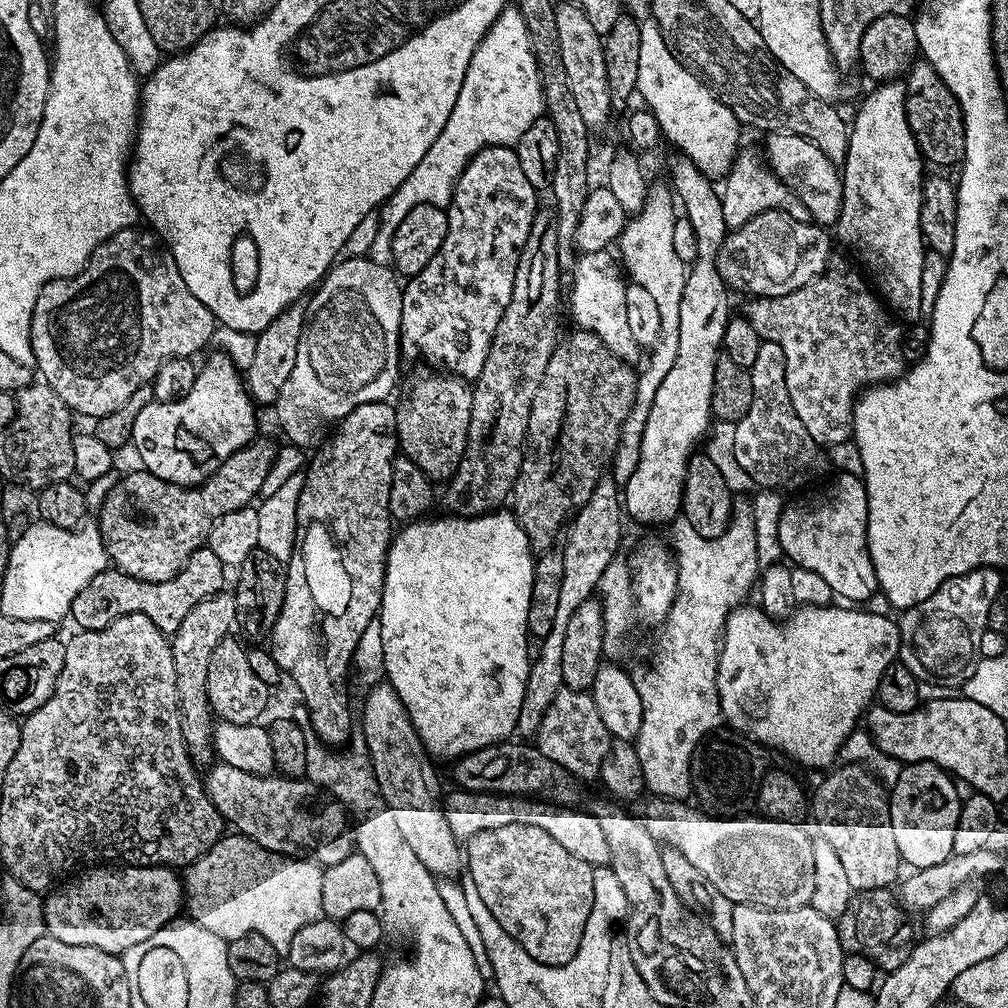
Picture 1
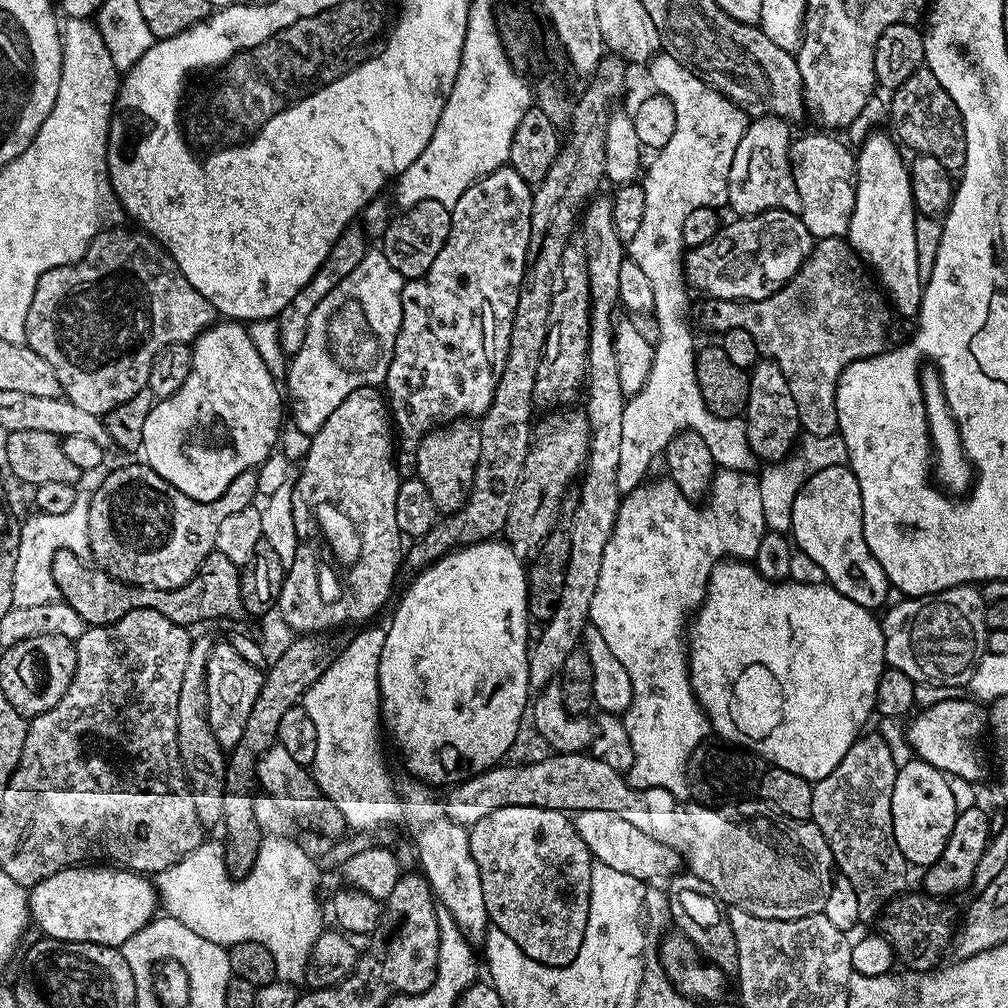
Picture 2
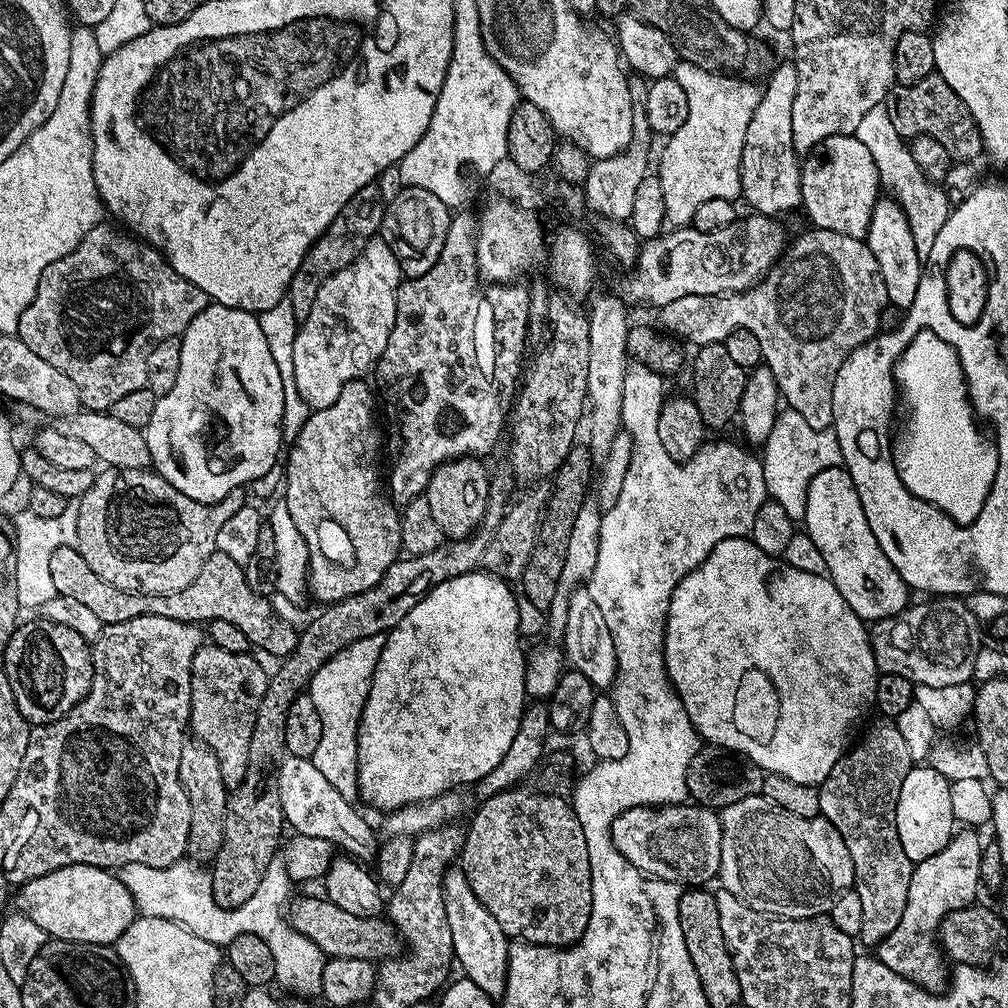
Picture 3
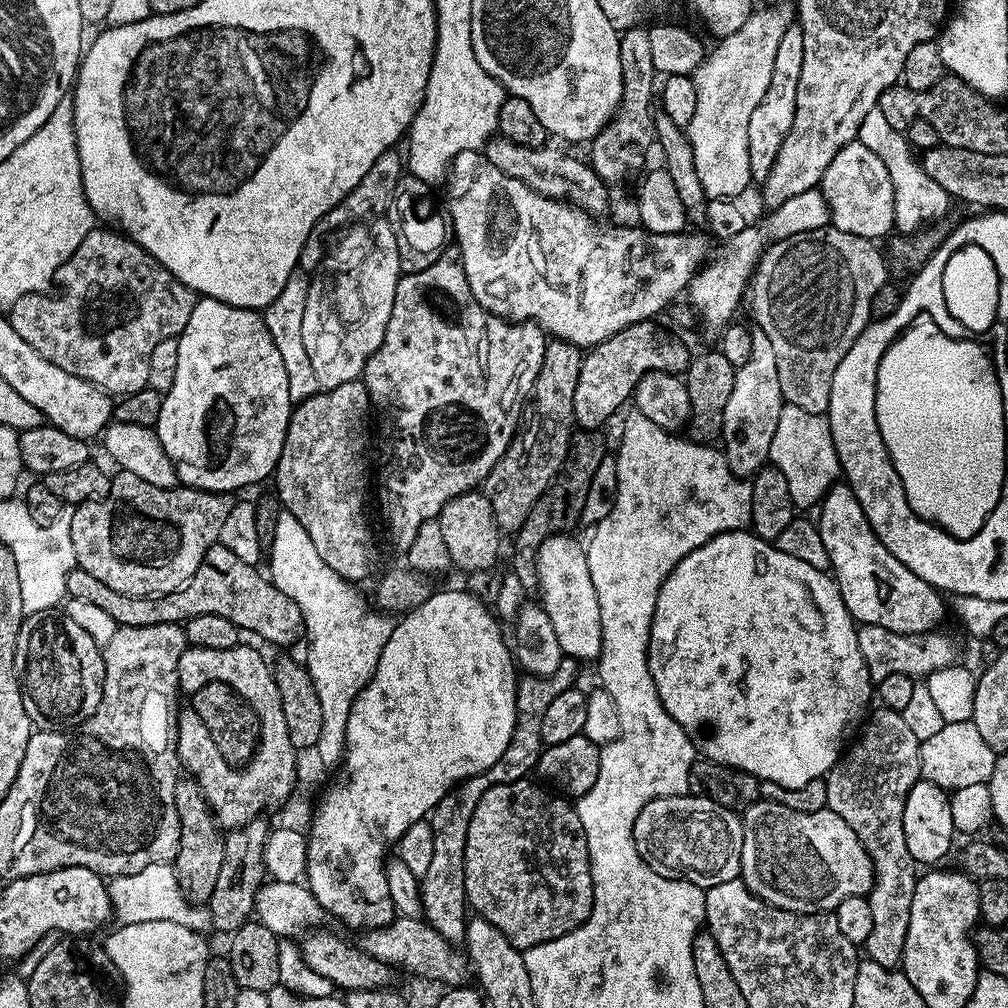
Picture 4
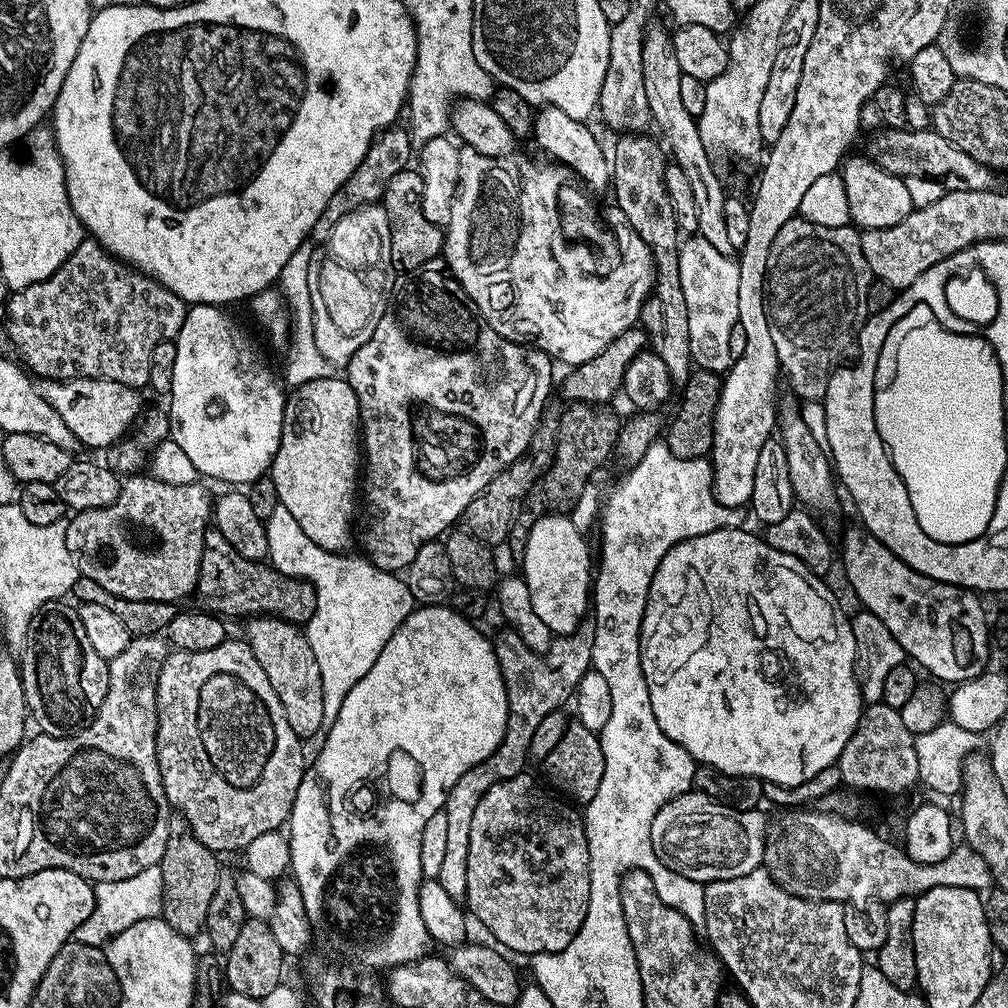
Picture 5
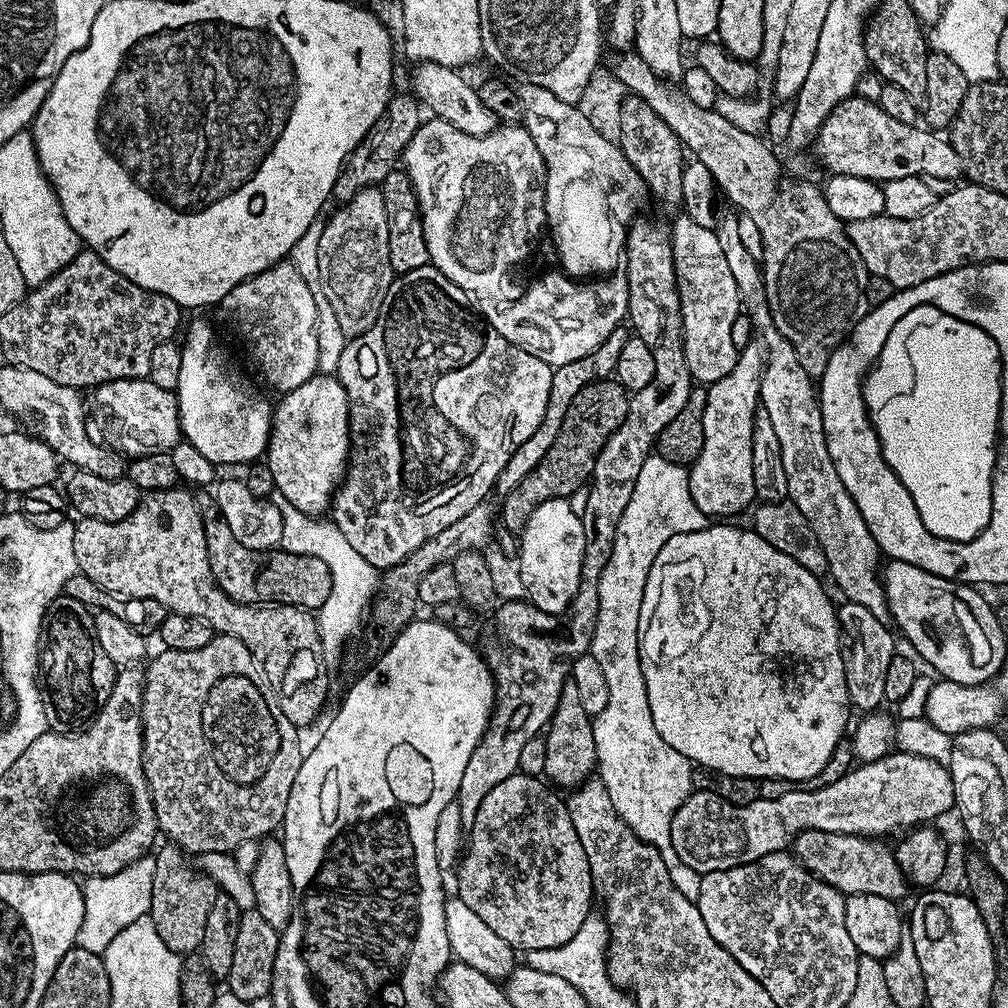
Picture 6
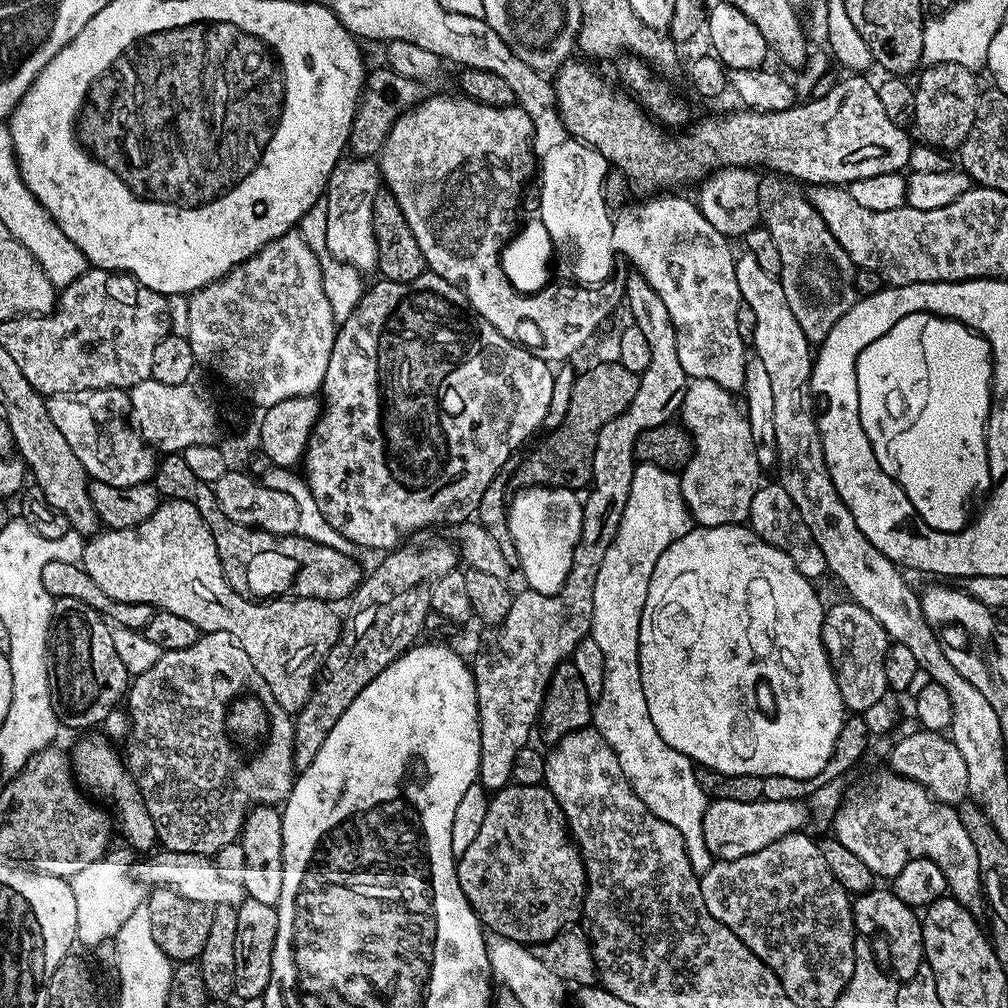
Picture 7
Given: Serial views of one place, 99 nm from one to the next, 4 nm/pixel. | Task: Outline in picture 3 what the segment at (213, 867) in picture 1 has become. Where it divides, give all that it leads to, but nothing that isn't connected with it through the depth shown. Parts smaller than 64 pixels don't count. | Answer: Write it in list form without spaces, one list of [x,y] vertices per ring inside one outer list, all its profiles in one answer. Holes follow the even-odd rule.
[[[188,858],[165,868],[130,862],[118,869],[118,875],[122,886],[130,890],[139,915],[173,920],[190,930],[190,934],[198,934],[198,938],[206,938],[206,942],[217,946],[227,946],[242,934],[254,934],[262,938],[262,942],[270,946],[270,954],[274,954],[277,985],[281,984],[296,996],[320,996],[322,970],[327,957],[318,946],[314,946],[314,942],[310,942],[310,938],[298,934],[290,922],[288,911],[294,883],[283,859],[270,862],[258,890],[254,890],[254,898],[242,902],[242,906],[237,908],[223,908],[214,902],[211,871]]]

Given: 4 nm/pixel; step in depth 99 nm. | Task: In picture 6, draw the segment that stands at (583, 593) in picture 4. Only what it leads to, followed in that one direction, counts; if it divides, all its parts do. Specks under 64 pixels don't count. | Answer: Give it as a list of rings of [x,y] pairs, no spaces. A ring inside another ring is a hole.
[[[554,498],[550,502],[542,502],[542,506],[538,506],[534,514],[530,514],[523,532],[519,533],[518,541],[518,563],[524,583],[524,595],[528,603],[551,616],[560,616],[567,612],[568,607],[572,605],[572,599],[578,594],[586,550],[584,522],[581,516],[574,514],[571,499]]]

